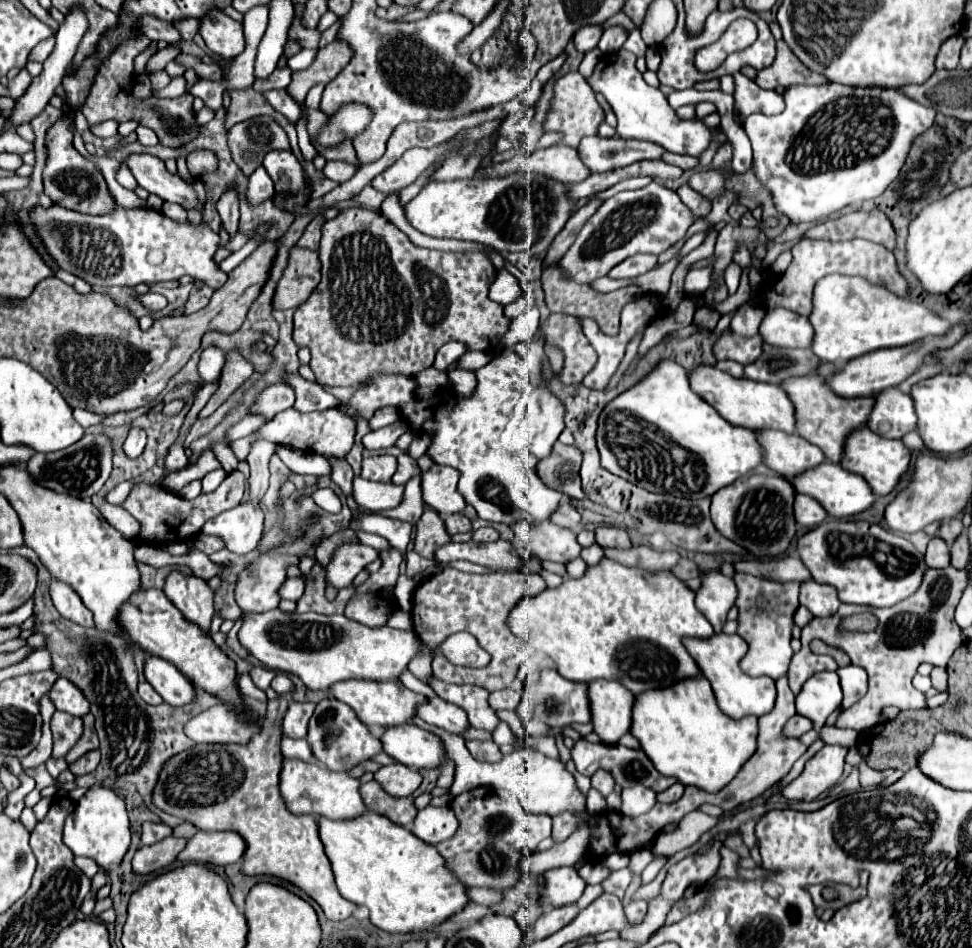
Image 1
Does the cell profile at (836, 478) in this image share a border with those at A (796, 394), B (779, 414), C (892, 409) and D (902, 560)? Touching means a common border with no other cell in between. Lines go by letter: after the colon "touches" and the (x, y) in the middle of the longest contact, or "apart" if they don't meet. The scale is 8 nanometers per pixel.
A: touches (833, 463)
B: apart
C: apart
D: touches (838, 520)

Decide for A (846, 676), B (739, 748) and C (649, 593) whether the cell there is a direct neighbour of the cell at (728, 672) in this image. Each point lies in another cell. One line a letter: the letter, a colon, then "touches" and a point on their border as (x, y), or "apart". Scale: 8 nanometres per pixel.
A: apart
B: touches (718, 704)
C: touches (690, 653)

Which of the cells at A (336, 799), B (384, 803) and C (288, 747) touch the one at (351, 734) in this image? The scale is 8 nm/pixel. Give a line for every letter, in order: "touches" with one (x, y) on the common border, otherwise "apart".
A: touches (330, 769)
B: apart
C: touches (310, 749)

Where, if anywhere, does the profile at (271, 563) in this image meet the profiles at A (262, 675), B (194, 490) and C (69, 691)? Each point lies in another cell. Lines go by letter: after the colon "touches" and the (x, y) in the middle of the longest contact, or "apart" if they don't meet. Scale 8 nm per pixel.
A: apart
B: apart
C: apart

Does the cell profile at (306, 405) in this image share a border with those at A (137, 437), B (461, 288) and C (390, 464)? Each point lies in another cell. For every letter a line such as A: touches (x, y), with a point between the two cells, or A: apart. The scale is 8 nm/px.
A: apart
B: touches (320, 384)
C: apart

